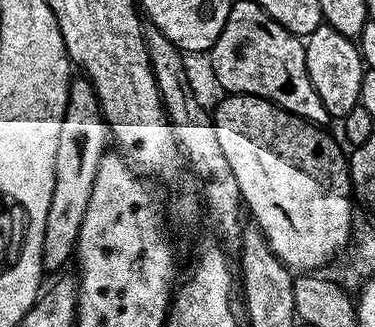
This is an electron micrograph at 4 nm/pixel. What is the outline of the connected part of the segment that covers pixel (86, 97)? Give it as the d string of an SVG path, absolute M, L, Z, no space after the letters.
M86 78L73 79L68 87L62 130L58 134L58 150L54 154L54 190L50 194L50 210L46 214L46 230L42 234L40 263L45 273L59 273L59 268L76 255L78 230L82 230L82 218L86 218L86 206L90 206L98 162L109 144L108 122L100 110L94 86Z

